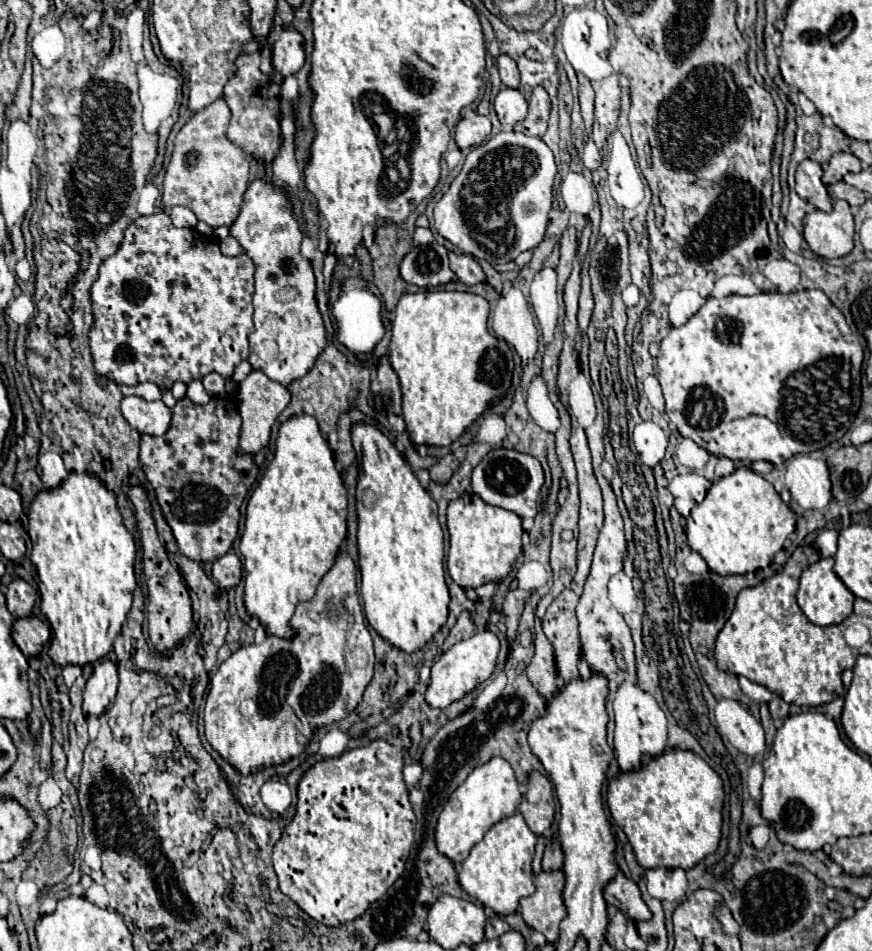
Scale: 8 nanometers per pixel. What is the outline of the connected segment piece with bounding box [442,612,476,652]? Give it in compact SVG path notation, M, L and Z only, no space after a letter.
M462 612L460 618L458 618L458 622L456 622L456 626L450 630L448 638L444 640L442 645L443 652L454 646L456 642L460 642L464 638L470 638L474 634L474 630L476 628L474 628L474 622L472 622L472 614L470 612Z

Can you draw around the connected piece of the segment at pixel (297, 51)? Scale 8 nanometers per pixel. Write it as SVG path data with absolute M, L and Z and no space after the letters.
M288 28L272 46L272 66L282 78L294 76L304 66L304 38L300 32Z

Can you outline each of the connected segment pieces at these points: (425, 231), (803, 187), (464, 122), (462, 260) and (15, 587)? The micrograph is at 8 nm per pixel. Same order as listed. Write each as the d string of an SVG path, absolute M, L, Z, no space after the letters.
M416 227L413 234L413 242L415 246L428 246L432 244L434 237L429 228Z
M804 160L798 164L795 174L795 191L800 198L814 204L822 212L832 210L832 198L828 196L826 185L822 184L822 168L814 160Z
M472 112L468 116L462 116L462 120L458 122L454 140L456 140L458 148L468 150L472 146L482 144L490 136L490 128L492 128L492 124L486 116L480 116L480 114Z
M450 252L450 268L452 272L458 276L460 282L464 284L480 284L484 282L484 272L478 266L478 262L468 256L468 254L456 254Z
M16 578L6 588L8 610L10 610L10 614L14 618L26 618L26 616L30 616L36 598L38 598L38 592L28 582L24 582L22 578Z

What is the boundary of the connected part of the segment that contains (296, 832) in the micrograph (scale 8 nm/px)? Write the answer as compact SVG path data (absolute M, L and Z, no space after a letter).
M372 740L368 746L362 748L354 748L348 750L344 754L340 754L338 758L332 760L320 760L316 762L310 770L306 770L306 774L300 778L298 782L298 802L296 802L296 814L292 818L290 824L286 824L282 838L276 842L274 852L272 852L272 862L274 862L274 870L278 874L278 882L280 882L280 890L294 900L310 918L314 918L316 922L322 922L326 926L340 926L348 920L354 920L358 916L362 916L366 912L366 908L376 902L380 896L384 896L384 892L398 880L398 876L404 872L404 864L408 860L408 854L414 843L414 824L416 824L416 816L412 812L412 806L408 802L408 788L404 784L402 778L402 768L404 768L404 752L398 746L388 744L386 740Z

